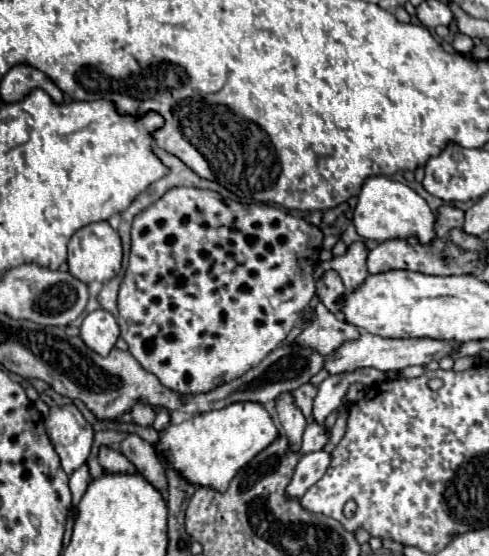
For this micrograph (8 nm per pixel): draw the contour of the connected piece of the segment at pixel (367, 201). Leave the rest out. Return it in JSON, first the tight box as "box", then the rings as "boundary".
{"box":[353,175,435,243],"boundary":[[[385,175],[369,177],[363,183],[363,187],[357,195],[357,205],[353,209],[353,225],[355,225],[357,233],[363,239],[371,239],[377,243],[389,241],[389,239],[399,239],[399,237],[411,237],[411,235],[417,235],[417,239],[421,243],[429,243],[435,235],[433,223],[435,223],[435,215],[429,209],[429,205],[425,203],[425,199],[419,197],[405,183],[393,181],[391,177],[385,177]]]}

